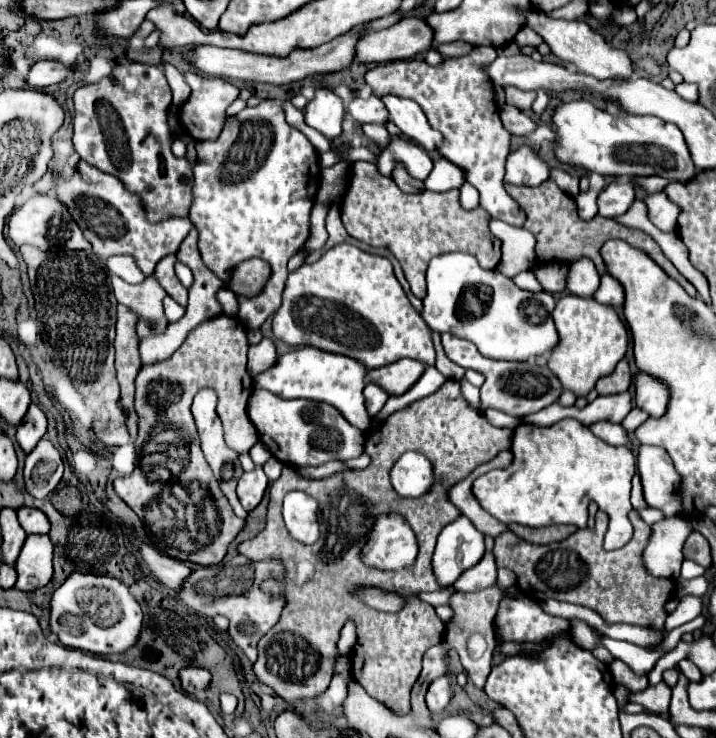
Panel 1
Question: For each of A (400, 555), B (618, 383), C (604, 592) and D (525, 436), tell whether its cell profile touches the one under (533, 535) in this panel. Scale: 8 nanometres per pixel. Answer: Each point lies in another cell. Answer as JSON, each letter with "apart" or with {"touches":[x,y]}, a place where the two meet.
{"A":"apart","B":"apart","C":{"touches":[538,544]},"D":{"touches":[542,527]}}

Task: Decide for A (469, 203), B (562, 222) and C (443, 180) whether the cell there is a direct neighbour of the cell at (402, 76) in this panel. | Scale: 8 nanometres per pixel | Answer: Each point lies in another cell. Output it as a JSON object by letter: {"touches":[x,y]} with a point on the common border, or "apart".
{"A":{"touches":[477,191]},"B":{"touches":[517,202]},"C":{"touches":[457,166]}}

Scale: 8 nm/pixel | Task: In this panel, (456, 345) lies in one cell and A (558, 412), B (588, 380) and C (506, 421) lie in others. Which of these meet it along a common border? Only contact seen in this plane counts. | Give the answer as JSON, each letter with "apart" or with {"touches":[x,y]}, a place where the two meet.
{"A":{"touches":[539,410]},"B":{"touches":[555,376]},"C":{"touches":[504,412]}}

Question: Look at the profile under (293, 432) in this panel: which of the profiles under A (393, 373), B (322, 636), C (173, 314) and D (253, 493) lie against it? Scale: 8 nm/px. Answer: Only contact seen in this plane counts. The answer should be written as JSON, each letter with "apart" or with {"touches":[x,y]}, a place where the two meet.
{"A":"apart","B":{"touches":[363,443]},"C":"apart","D":"apart"}

